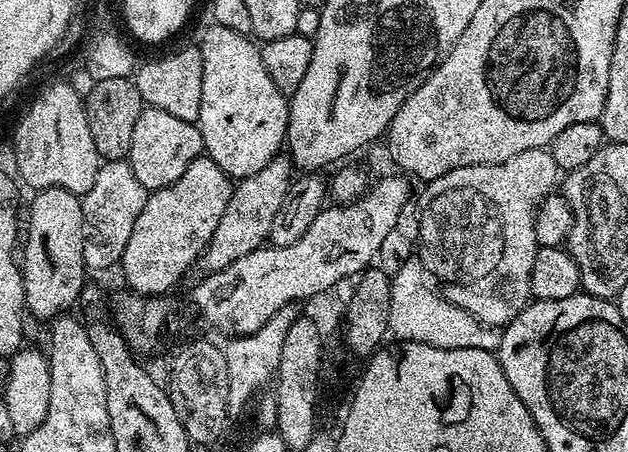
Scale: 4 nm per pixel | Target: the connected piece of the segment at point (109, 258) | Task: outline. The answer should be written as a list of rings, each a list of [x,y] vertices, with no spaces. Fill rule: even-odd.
[[[125,160],[117,162],[104,161],[97,172],[97,180],[93,180],[93,188],[82,195],[83,203],[83,263],[88,271],[107,270],[110,266],[118,267],[123,260],[125,244],[129,244],[129,232],[133,232],[133,224],[137,224],[137,216],[141,216],[141,208],[145,208],[149,191],[133,176],[133,168]]]

